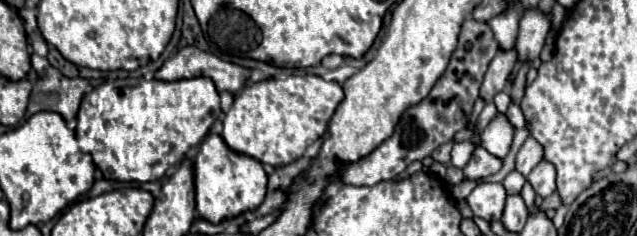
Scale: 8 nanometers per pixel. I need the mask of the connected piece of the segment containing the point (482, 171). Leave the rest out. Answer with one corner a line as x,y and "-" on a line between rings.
477,146
473,150
471,160
463,168
463,172
465,172
465,178
477,180
477,178
483,178
483,176
489,176
489,174
499,172
501,166
503,166
503,160
501,158
495,158
493,154
489,154
487,150
483,150
483,146

